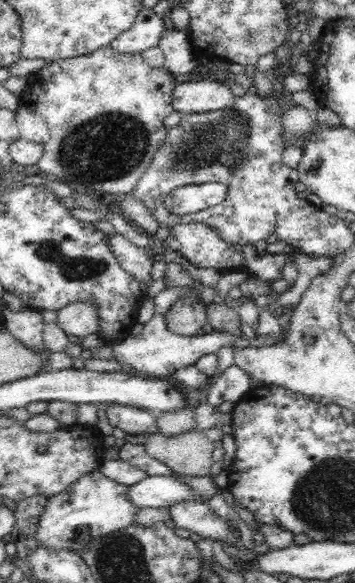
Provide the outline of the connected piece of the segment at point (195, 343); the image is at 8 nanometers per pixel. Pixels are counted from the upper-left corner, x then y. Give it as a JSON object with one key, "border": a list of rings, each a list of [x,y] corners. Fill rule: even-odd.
{"border":[[[154,313],[152,318],[144,323],[144,330],[141,335],[136,337],[128,335],[123,341],[112,343],[112,349],[116,352],[116,360],[136,369],[139,375],[156,375],[163,378],[167,375],[174,376],[179,367],[194,365],[202,356],[208,354],[217,354],[223,347],[234,346],[237,343],[235,335],[226,331],[212,331],[204,335],[192,335],[185,337],[177,335],[168,330],[166,318],[163,315]]]}

